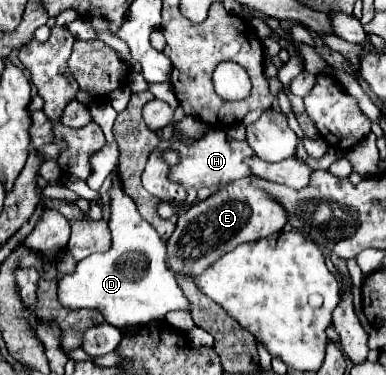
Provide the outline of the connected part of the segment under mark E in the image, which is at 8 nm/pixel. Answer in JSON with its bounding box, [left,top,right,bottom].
[168,178,288,276]

